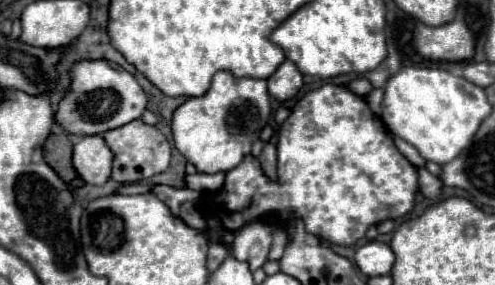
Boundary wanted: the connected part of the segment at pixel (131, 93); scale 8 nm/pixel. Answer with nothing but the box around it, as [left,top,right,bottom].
[54,59,146,137]

